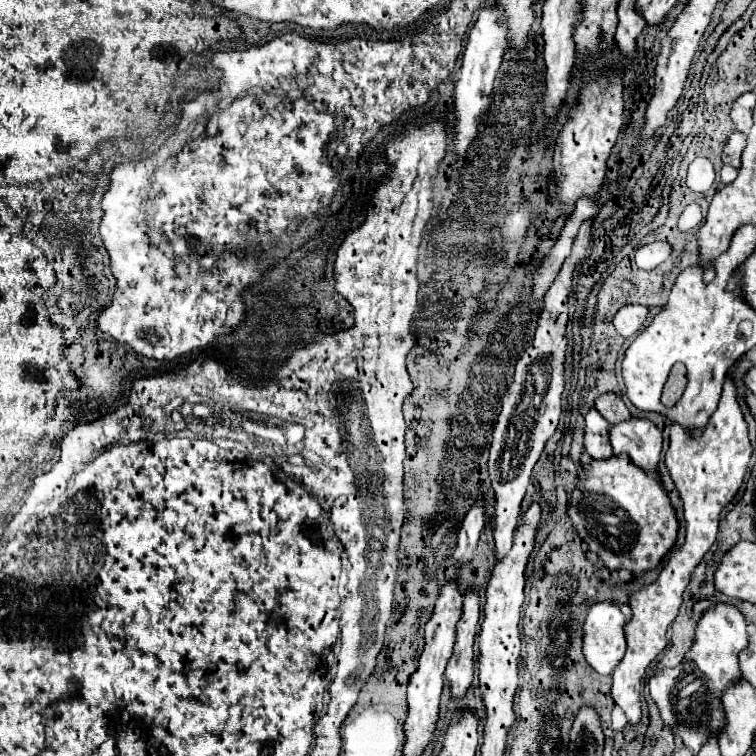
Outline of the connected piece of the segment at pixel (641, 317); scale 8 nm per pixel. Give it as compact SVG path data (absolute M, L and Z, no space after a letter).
M627 304L613 316L613 326L617 328L617 332L623 338L629 338L629 336L637 334L643 328L643 324L647 320L647 314L649 314L647 306Z

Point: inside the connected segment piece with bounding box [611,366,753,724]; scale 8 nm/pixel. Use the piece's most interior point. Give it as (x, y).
(708, 468)

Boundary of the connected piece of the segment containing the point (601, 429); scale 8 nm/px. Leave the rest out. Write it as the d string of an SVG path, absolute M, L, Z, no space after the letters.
M591 408L585 416L585 450L593 460L611 458L611 442L609 442L609 422Z

